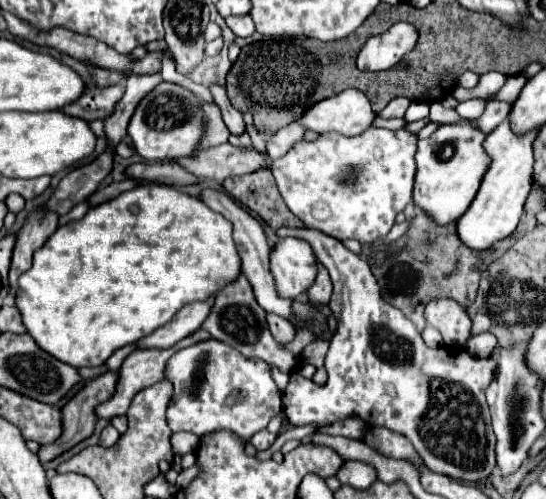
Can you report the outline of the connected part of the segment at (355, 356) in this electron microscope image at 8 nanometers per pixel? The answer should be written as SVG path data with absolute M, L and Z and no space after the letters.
M280 227L276 231L278 237L302 237L306 239L312 249L316 251L318 261L330 271L334 293L330 301L330 309L338 319L338 331L330 341L330 351L326 357L328 369L328 383L323 386L316 385L313 381L304 378L294 371L290 375L288 387L282 391L282 409L294 427L302 425L316 425L324 427L334 421L342 421L348 417L360 417L362 421L374 427L386 427L410 439L418 455L424 459L430 471L460 479L460 481L482 481L486 479L494 465L494 431L490 421L490 411L486 405L486 387L494 379L496 361L492 357L480 359L468 355L464 347L428 347L420 333L416 331L414 323L406 319L402 311L392 307L388 301L382 299L380 287L370 271L366 259L352 253L342 241L324 235L318 229L310 227Z

